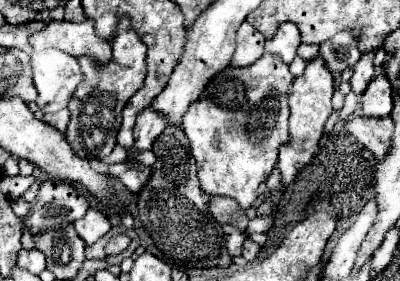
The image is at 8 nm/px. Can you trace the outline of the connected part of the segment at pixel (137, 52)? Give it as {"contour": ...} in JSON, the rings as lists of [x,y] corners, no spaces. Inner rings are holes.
{"contour":[[[122,18],[120,24],[118,24],[118,36],[114,38],[114,44],[112,44],[112,60],[104,68],[98,68],[88,58],[78,60],[78,66],[80,66],[80,72],[82,72],[84,80],[80,82],[80,86],[76,88],[76,92],[74,92],[74,96],[72,96],[70,104],[68,104],[70,124],[68,124],[68,130],[66,130],[66,140],[70,142],[70,146],[76,152],[76,156],[80,156],[84,160],[92,160],[92,158],[102,160],[112,152],[112,148],[116,146],[116,134],[118,134],[120,124],[122,124],[122,108],[126,106],[126,102],[144,84],[144,76],[146,76],[146,62],[144,62],[146,44],[140,40],[140,36],[134,30],[128,30],[128,28],[130,28],[130,20]]]}

